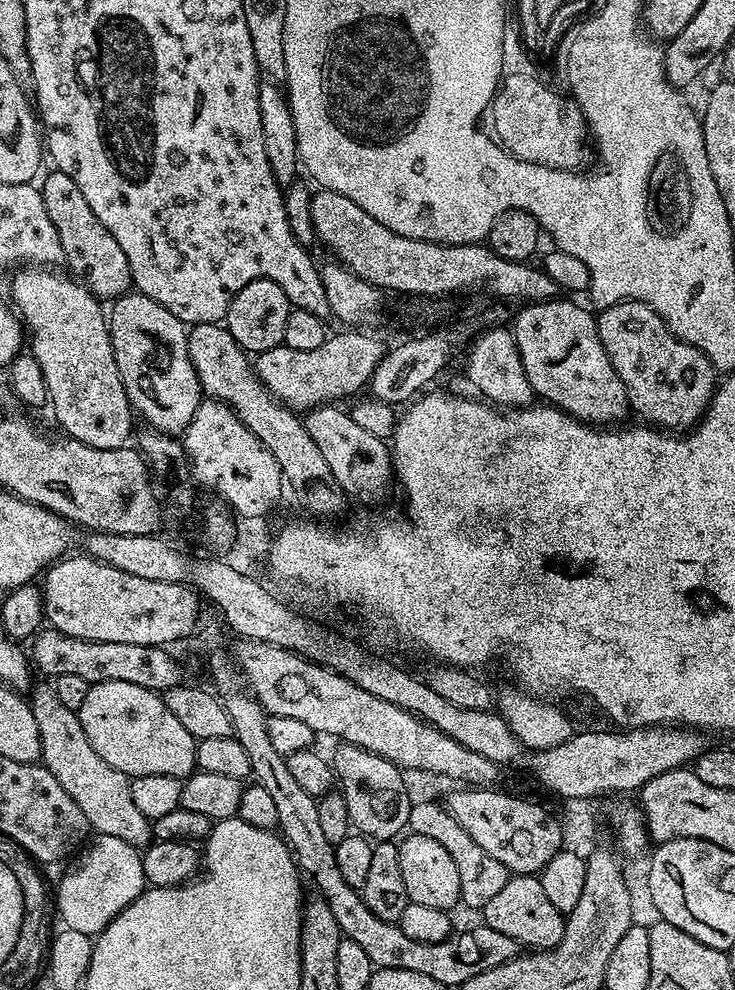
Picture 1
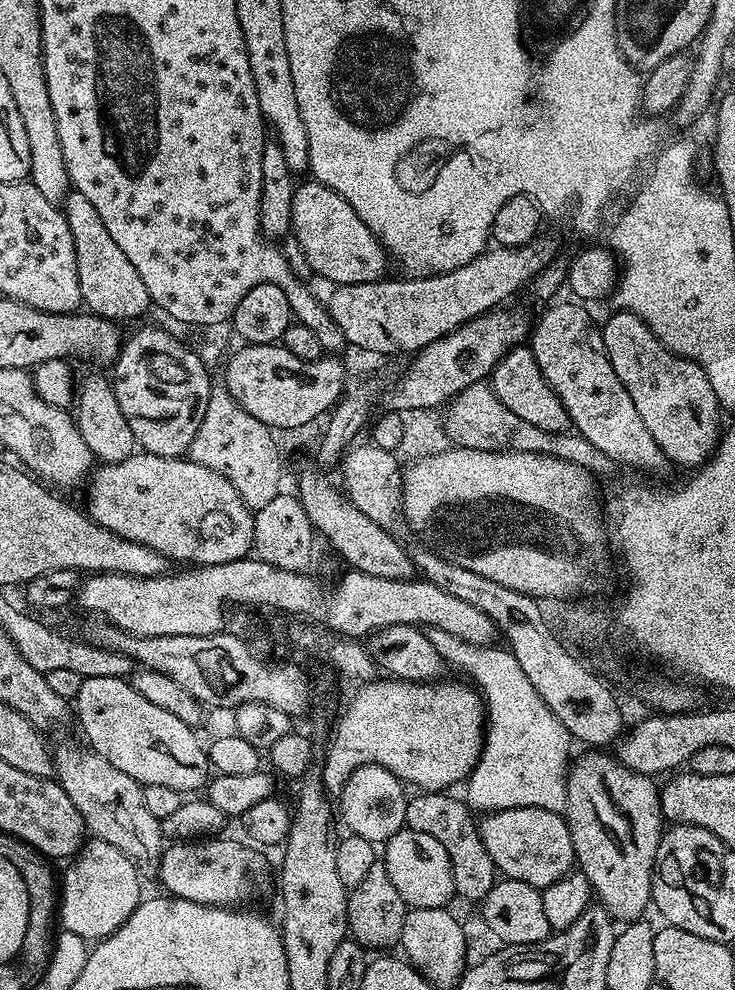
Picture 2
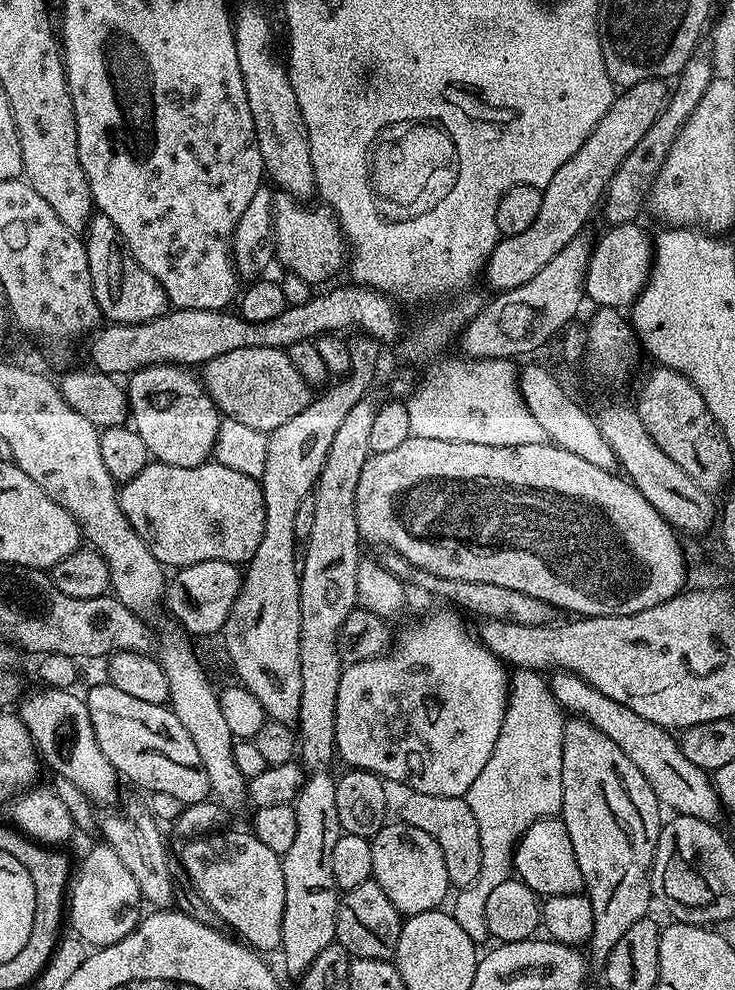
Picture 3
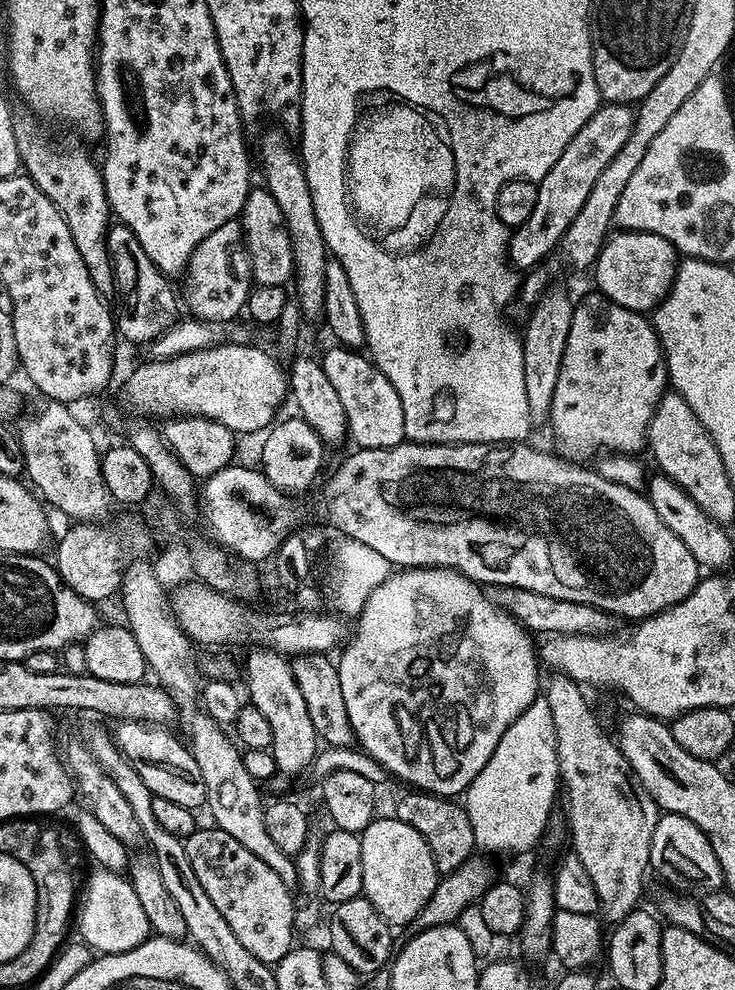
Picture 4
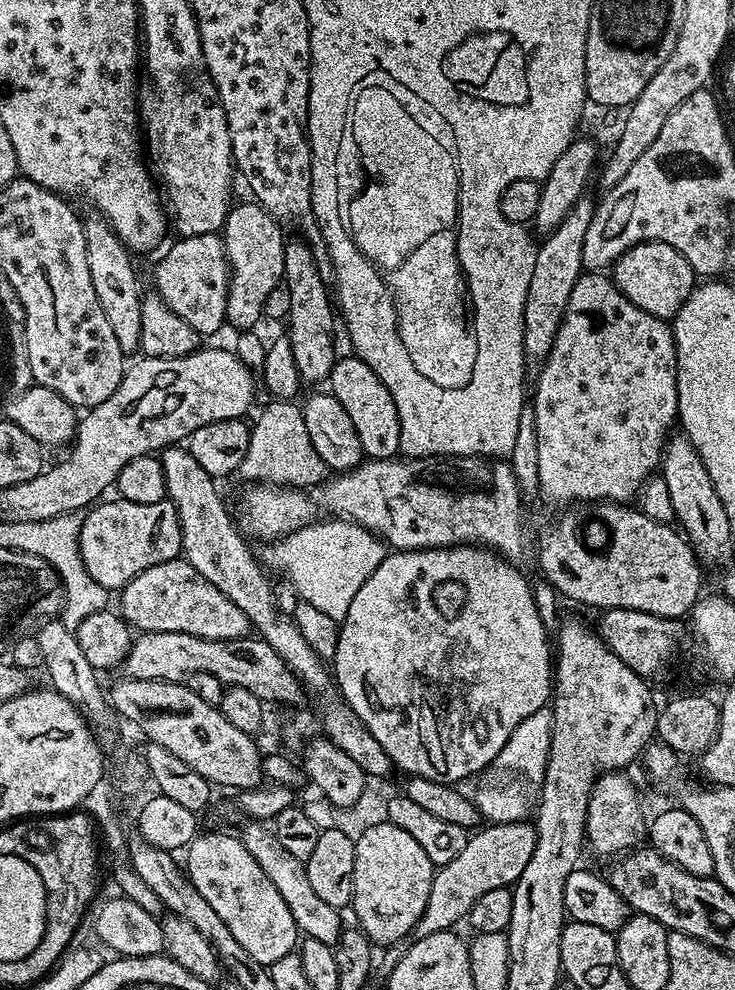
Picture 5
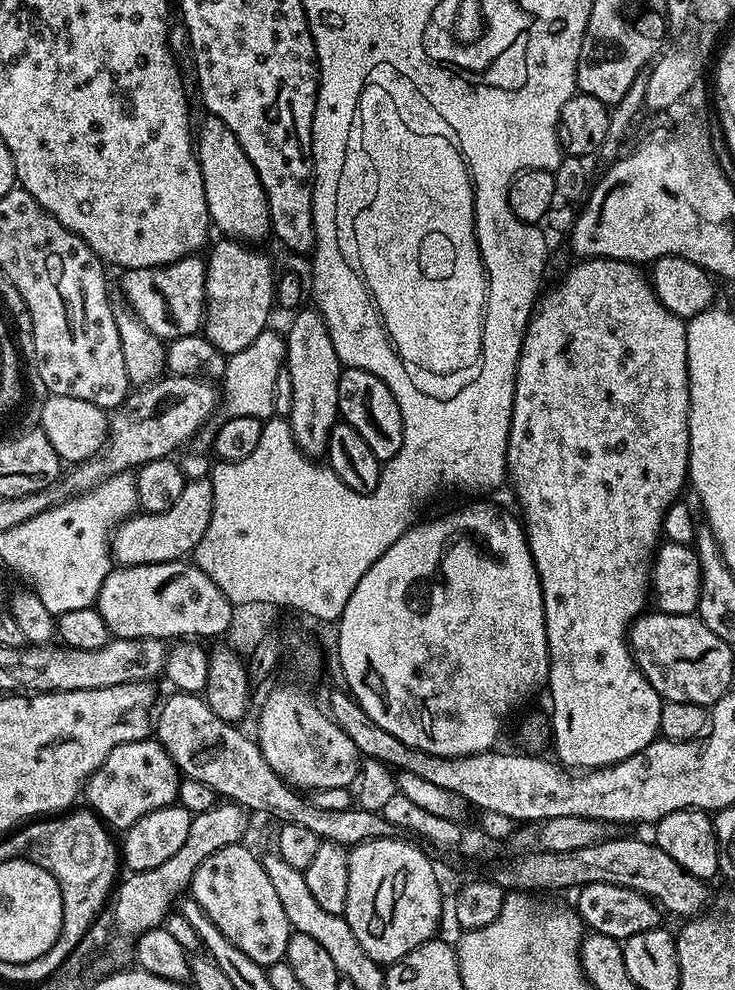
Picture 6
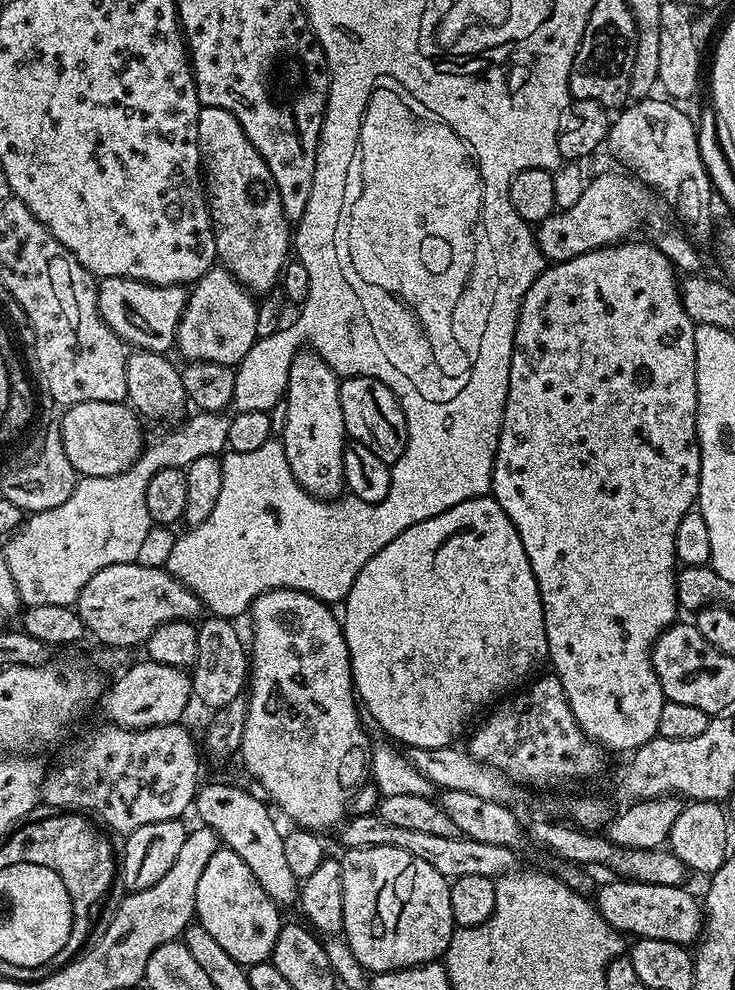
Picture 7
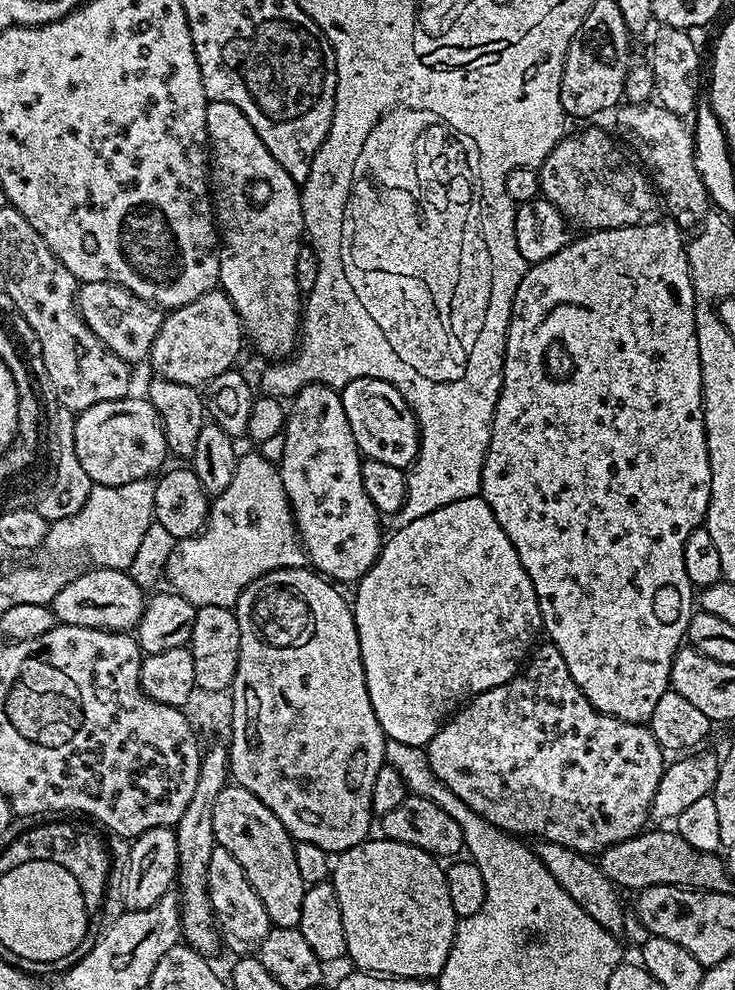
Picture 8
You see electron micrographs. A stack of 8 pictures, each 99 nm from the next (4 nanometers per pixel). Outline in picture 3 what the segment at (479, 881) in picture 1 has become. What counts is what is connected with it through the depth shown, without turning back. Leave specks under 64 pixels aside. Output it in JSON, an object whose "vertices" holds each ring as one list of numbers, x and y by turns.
{"vertices":[[409,791,405,801,399,804,398,812,403,823,430,834,430,838,438,842,438,850,442,850,442,858,446,862,448,882,453,889,465,888,476,881,480,869,480,839,478,824,470,814,470,806,465,797]]}

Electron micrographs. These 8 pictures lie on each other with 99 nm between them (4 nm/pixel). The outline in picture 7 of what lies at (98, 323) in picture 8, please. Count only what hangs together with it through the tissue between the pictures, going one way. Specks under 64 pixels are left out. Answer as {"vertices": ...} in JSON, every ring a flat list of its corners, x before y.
{"vertices":[[105,276,96,293,102,318,125,345,142,352,163,353,175,345,176,331,188,301,188,292,181,285,158,286,125,276]]}

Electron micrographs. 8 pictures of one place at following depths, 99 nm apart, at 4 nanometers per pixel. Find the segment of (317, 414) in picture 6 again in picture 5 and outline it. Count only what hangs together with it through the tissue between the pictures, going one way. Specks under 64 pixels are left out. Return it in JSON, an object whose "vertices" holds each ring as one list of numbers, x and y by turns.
{"vertices":[[299,238,285,239,282,284,288,289,290,296,286,335,288,341,294,346,294,362,298,365,298,374,305,385,323,385,338,359,338,353,336,353,338,316,334,311,334,300,330,295,329,285,319,272,314,254,310,254,310,246,306,241]]}

